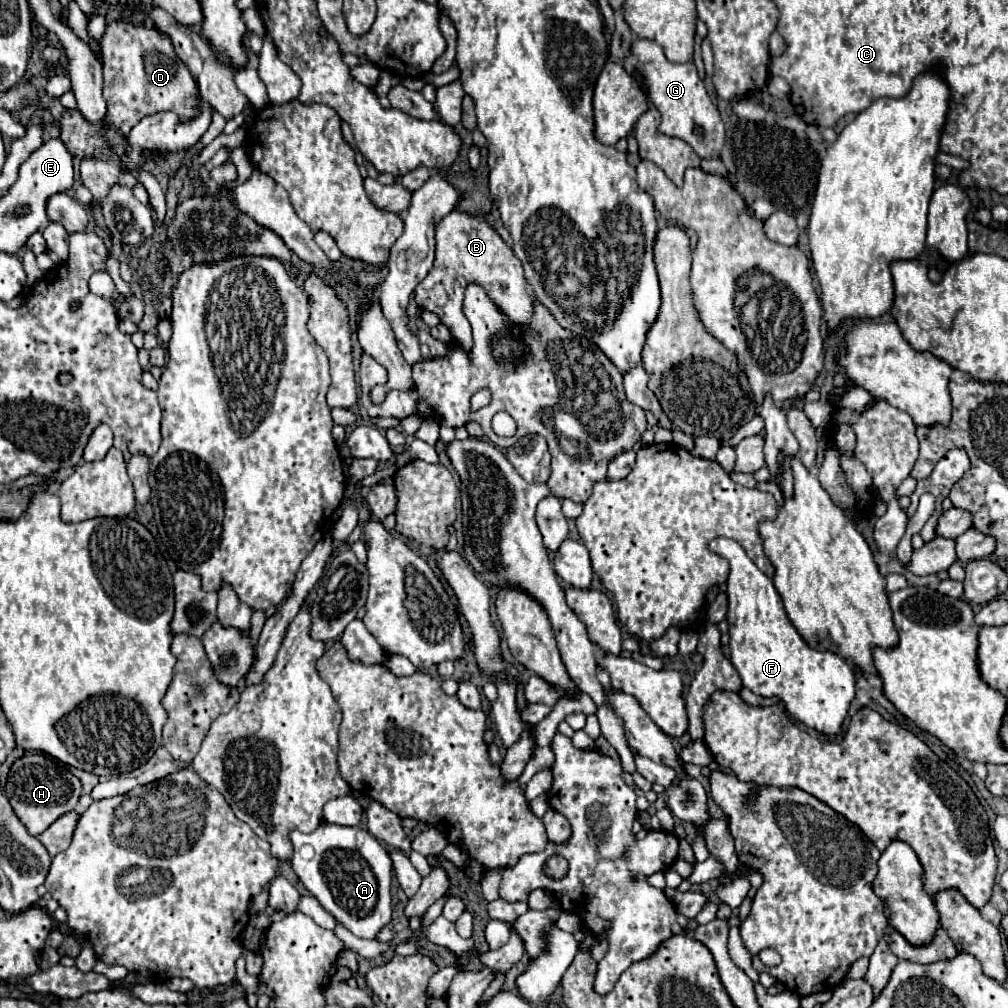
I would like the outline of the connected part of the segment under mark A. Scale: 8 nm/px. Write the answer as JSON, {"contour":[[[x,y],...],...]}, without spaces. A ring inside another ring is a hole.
{"contour":[[[328,822],[320,824],[310,834],[294,830],[290,838],[294,844],[292,868],[306,890],[316,896],[344,928],[360,938],[374,938],[392,918],[392,860],[386,848],[370,832],[358,826],[350,828]]]}

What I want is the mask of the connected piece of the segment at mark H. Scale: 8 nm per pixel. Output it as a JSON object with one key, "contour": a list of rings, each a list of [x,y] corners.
{"contour":[[[28,754],[28,756],[22,756],[20,760],[16,760],[8,772],[4,792],[12,804],[18,820],[34,836],[42,834],[62,814],[74,810],[74,806],[82,794],[80,780],[70,770],[62,770],[62,768],[68,768],[68,766],[54,760],[48,754]]]}

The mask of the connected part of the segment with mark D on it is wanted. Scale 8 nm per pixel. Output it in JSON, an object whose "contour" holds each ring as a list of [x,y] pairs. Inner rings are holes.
{"contour":[[[120,18],[106,24],[106,32],[98,42],[104,66],[104,100],[108,104],[104,120],[108,126],[114,126],[112,130],[126,136],[144,116],[166,110],[176,112],[180,120],[200,116],[196,108],[200,108],[202,98],[196,78],[180,58],[176,62],[176,50],[164,32],[156,32],[156,28],[144,28],[144,24],[134,24]]]}

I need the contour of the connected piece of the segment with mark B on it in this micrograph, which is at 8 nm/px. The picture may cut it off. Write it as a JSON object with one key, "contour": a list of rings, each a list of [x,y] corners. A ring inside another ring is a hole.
{"contour":[[[452,210],[436,226],[435,259],[434,268],[416,288],[416,300],[422,308],[428,308],[438,314],[440,322],[452,332],[452,338],[460,340],[460,348],[464,348],[464,352],[472,348],[472,328],[462,312],[462,296],[468,284],[480,284],[488,292],[488,296],[492,296],[492,302],[500,308],[500,312],[504,312],[504,316],[512,320],[512,324],[520,324],[522,328],[524,324],[528,324],[528,320],[532,320],[534,296],[528,292],[522,262],[514,256],[510,246],[498,236],[498,232],[488,222],[480,222],[476,220],[476,216]],[[436,286],[442,286],[448,296],[446,304],[442,306],[434,304],[426,296],[426,292],[432,292]]]}

